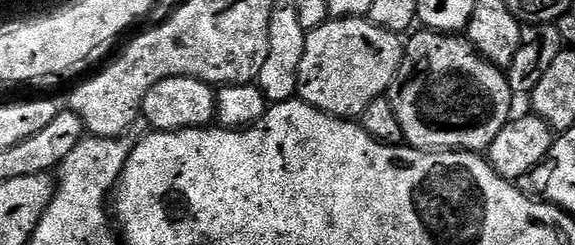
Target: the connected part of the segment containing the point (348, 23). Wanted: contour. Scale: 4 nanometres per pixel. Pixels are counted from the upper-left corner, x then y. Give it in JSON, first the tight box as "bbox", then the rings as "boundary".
{"bbox":[297,16,405,119],"boundary":[[[365,16],[330,17],[329,21],[305,35],[297,98],[333,118],[360,119],[361,114],[367,112],[367,104],[392,91],[404,55],[405,42],[398,31],[377,26]]]}

